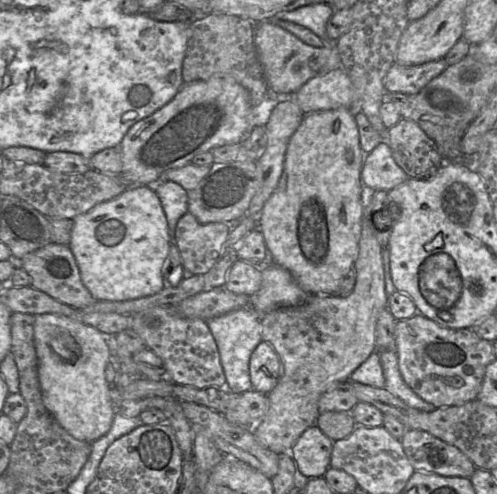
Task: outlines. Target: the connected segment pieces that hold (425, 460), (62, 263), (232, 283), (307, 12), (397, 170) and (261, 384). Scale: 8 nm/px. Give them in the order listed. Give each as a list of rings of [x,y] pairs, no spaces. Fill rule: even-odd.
[[[407,429],[400,442],[415,471],[470,478],[476,470],[458,448],[426,431]]]
[[[50,243],[27,254],[16,262],[18,266],[23,268],[30,275],[32,287],[62,303],[77,309],[82,309],[98,301],[84,286],[76,259],[69,245]]]
[[[238,259],[230,268],[224,287],[235,294],[252,297],[260,289],[261,284],[261,266]]]
[[[314,3],[292,11],[278,13],[274,19],[303,26],[314,32],[325,43],[335,44],[336,41],[331,41],[326,32],[327,22],[334,12],[335,9],[329,3]]]
[[[383,140],[365,155],[361,178],[367,191],[388,192],[407,181],[408,175],[395,162],[389,144]]]
[[[262,340],[249,359],[249,376],[252,389],[263,394],[276,386],[281,374],[281,362],[273,347]]]

